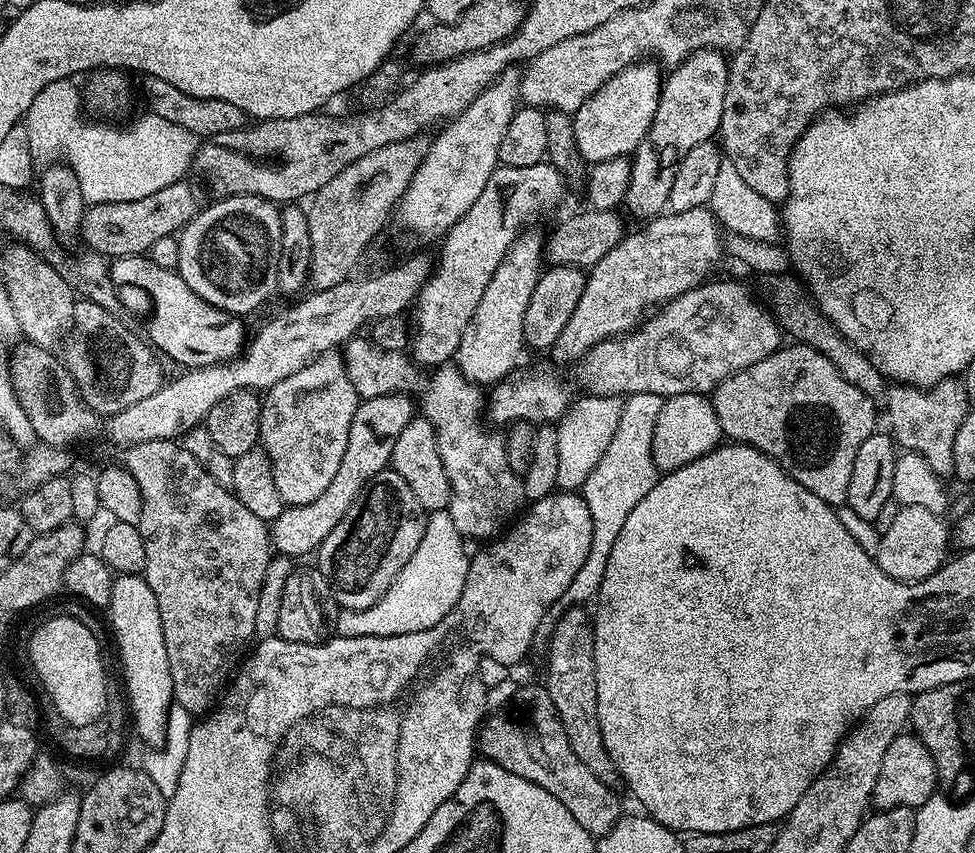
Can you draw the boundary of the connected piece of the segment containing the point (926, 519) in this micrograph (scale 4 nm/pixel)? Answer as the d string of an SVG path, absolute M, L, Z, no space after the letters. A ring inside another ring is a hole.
M903 506L898 518L890 525L890 530L880 533L880 545L875 554L878 566L890 574L890 578L905 582L925 580L946 563L950 548L950 528L938 514L923 506ZM945 555L945 556L944 556Z

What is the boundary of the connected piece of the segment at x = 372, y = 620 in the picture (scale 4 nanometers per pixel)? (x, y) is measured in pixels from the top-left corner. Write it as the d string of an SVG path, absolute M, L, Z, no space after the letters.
M446 510L429 512L427 517L422 542L418 542L418 548L410 554L410 562L398 570L398 578L390 582L383 598L366 610L351 613L351 635L393 636L421 632L442 622L446 614L454 611L462 586L466 586L470 563L470 557L464 553L465 537L460 535L458 526L454 526L454 520Z

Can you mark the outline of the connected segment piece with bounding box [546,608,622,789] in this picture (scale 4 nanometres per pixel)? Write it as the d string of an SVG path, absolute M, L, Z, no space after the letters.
M568 608L560 616L552 641L548 644L548 681L546 687L554 702L554 710L570 738L570 750L578 754L585 766L594 770L596 777L606 786L619 789L622 781L610 754L606 754L606 742L602 742L602 730L598 722L598 690L594 674L593 617L580 608Z

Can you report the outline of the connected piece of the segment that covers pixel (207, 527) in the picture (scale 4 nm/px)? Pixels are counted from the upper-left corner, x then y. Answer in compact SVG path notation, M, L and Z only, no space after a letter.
M175 439L142 442L131 445L125 452L128 453L122 460L123 467L128 469L134 482L138 482L138 490L142 494L142 514L138 525L142 542L146 546L146 566L142 575L150 590L154 590L154 599L158 601L158 614L162 614L162 638L166 638L166 658L170 658L172 698L175 707L186 710L193 718L200 718L215 709L253 643L256 634L254 618L258 611L258 590L262 590L262 578L266 578L266 566L272 561L274 555L270 528L265 520L250 514L250 510L246 510L246 506L238 502L238 498L232 491L214 482L214 478L210 478L210 474L206 474L206 470L202 470L200 463L186 451L183 443Z

